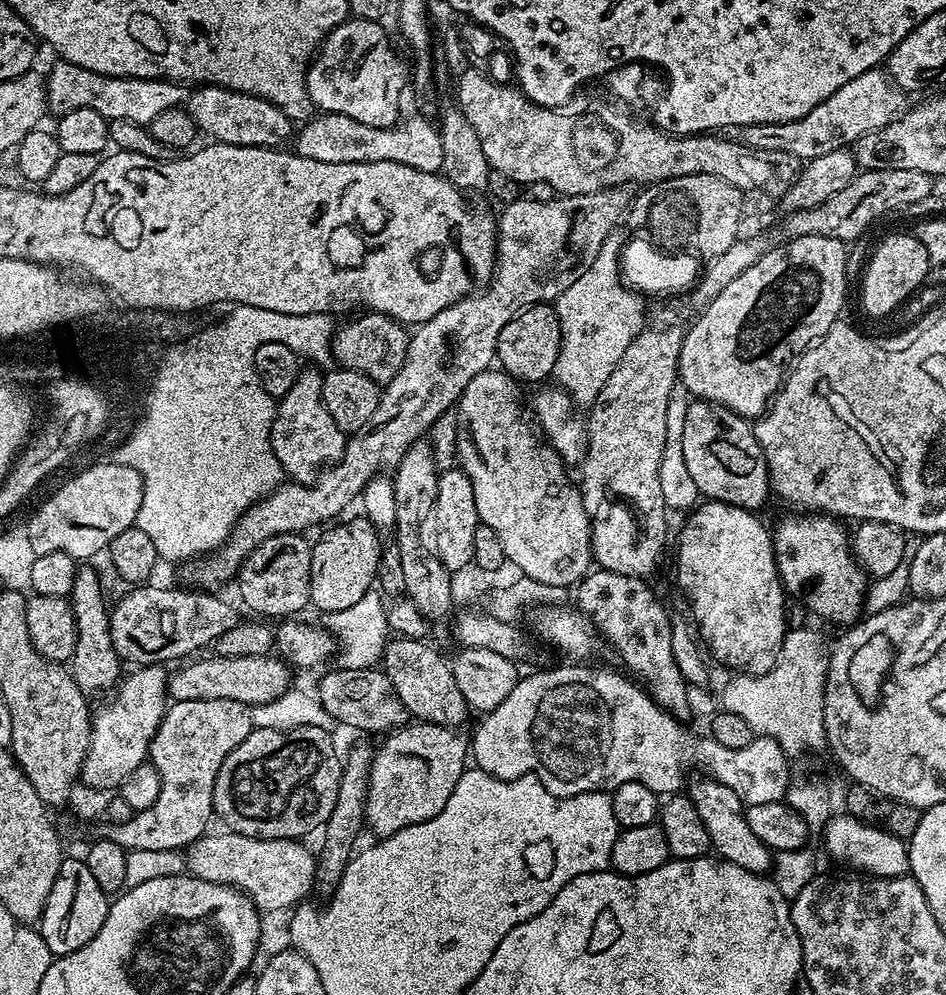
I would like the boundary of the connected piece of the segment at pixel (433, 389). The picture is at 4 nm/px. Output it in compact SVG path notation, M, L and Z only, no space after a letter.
M625 186L622 188L608 188L604 192L595 192L594 194L578 194L577 196L563 196L555 202L549 202L547 200L536 200L533 198L526 198L526 200L516 200L513 204L508 204L504 208L504 213L498 216L498 239L496 242L496 270L492 274L491 280L488 281L486 287L483 290L477 291L475 294L466 296L464 299L459 300L454 306L450 306L446 310L442 310L442 314L434 314L434 318L430 318L425 324L419 325L408 337L408 349L406 350L406 358L404 359L404 365L402 370L398 370L398 374L394 374L394 378L389 384L383 385L380 401L378 402L378 410L374 410L374 418L370 418L370 422L366 422L366 426L362 426L360 432L351 433L347 437L344 446L344 457L338 461L337 464L331 465L321 472L320 476L316 479L315 484L297 484L295 482L284 482L281 483L280 487L275 488L274 491L268 493L259 504L252 504L247 508L242 515L240 515L240 521L232 528L232 533L228 535L228 539L225 543L221 544L219 548L214 552L207 553L203 558L197 559L195 562L189 563L188 568L184 572L184 576L189 580L189 585L195 586L200 590L220 590L220 587L230 581L240 571L244 560L247 556L255 550L258 545L268 538L274 538L275 535L286 535L288 533L307 533L307 528L312 528L315 524L320 524L323 520L335 521L340 511L351 502L352 499L359 497L365 486L370 483L374 477L387 473L389 470L395 469L400 459L410 450L413 443L417 440L427 437L429 430L432 428L434 421L443 414L443 412L449 411L455 405L456 401L460 399L462 390L466 390L466 386L470 382L470 378L474 378L478 374L489 371L493 367L494 361L497 359L496 347L498 346L498 336L501 331L505 329L506 324L510 322L520 312L524 312L530 307L534 307L536 304L545 304L549 302L555 302L555 300L564 293L566 286L574 286L574 282L578 282L578 278L582 278L582 274L586 274L586 270L590 270L591 263L594 262L594 258L598 257L598 252L602 248L603 242L611 232L617 231L619 220L625 219L626 213L629 208L632 207L634 199L634 192L631 187Z

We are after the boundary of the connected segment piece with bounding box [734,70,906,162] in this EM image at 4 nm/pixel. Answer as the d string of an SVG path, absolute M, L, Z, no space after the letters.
M873 70L858 74L858 78L850 78L846 86L834 90L830 98L818 102L818 106L814 106L814 110L810 110L810 114L802 118L781 124L742 124L735 129L734 139L754 150L784 152L788 156L796 157L797 161L807 162L818 158L818 154L830 154L830 150L848 148L866 134L882 130L882 126L886 126L905 111L904 99L905 93L896 87L887 71Z

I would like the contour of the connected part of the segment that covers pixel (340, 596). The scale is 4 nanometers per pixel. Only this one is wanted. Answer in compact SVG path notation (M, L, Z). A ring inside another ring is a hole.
M359 518L360 520L352 520L349 522L349 524L340 524L337 523L335 526L337 528L332 528L328 532L329 540L325 542L325 544L317 544L313 543L311 545L312 547L312 569L310 570L310 596L311 596L311 603L313 605L320 607L321 613L327 613L327 612L334 612L334 611L340 611L340 610L346 610L347 607L350 607L354 605L354 602L358 602L360 598L366 592L373 587L377 583L378 580L378 569L380 567L380 557L381 553L378 551L376 552L376 540L375 536L378 536L377 529L372 527L371 521L369 521L367 518Z

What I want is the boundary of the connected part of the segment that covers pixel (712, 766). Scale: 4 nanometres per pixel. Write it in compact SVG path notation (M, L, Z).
M757 735L750 746L742 746L742 750L730 750L730 746L718 746L710 738L700 740L692 748L692 756L704 768L709 768L711 779L722 782L738 794L745 805L771 800L784 800L790 787L788 780L788 762L790 756L784 752L778 741L768 736Z

